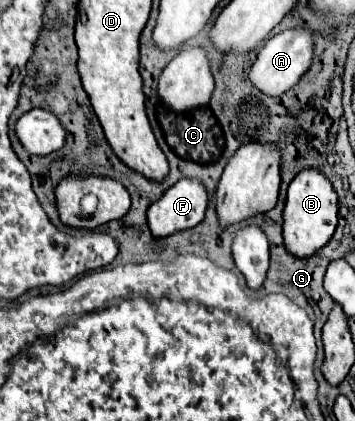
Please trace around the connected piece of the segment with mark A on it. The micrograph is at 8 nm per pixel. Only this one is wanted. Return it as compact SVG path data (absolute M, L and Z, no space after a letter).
M289 28L265 42L265 46L259 50L255 64L251 66L249 78L251 82L263 90L263 94L279 96L287 90L291 90L301 76L311 68L313 60L313 30L311 28Z

